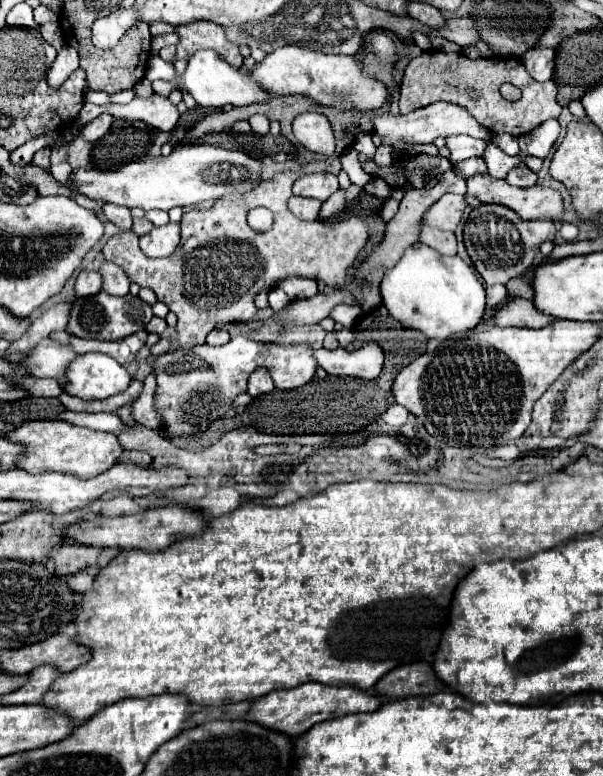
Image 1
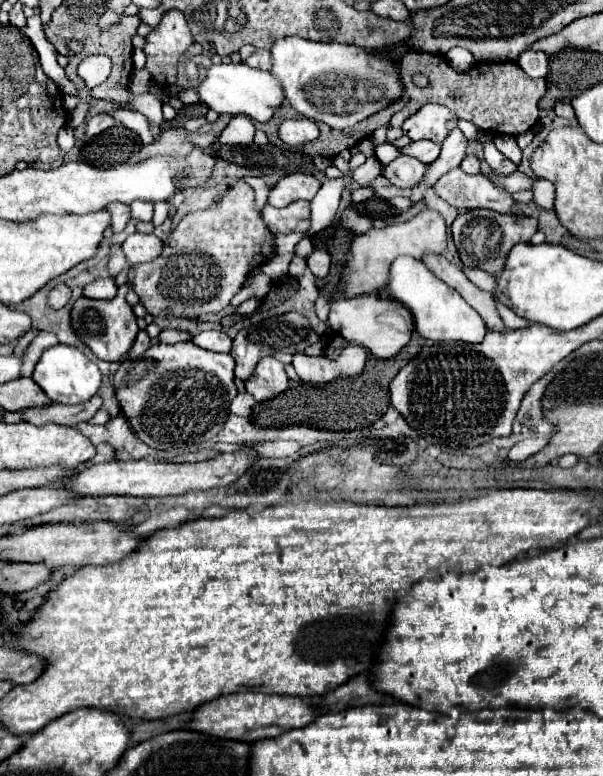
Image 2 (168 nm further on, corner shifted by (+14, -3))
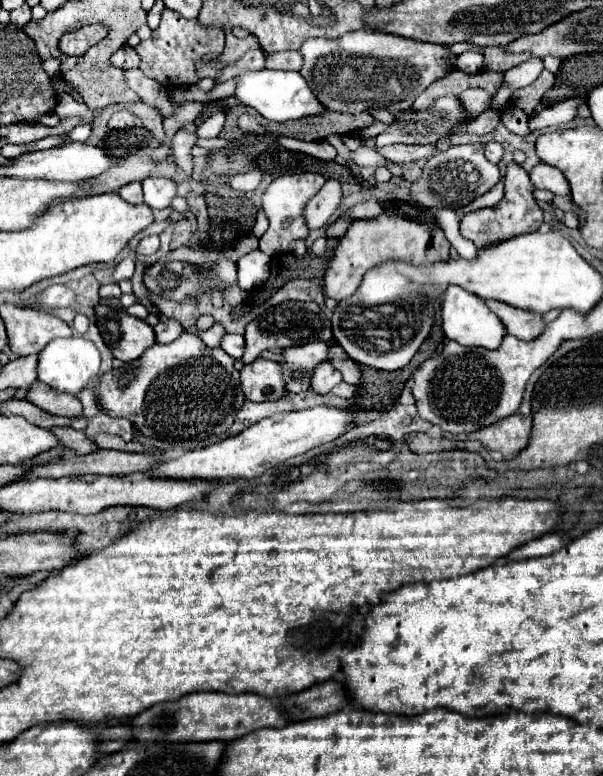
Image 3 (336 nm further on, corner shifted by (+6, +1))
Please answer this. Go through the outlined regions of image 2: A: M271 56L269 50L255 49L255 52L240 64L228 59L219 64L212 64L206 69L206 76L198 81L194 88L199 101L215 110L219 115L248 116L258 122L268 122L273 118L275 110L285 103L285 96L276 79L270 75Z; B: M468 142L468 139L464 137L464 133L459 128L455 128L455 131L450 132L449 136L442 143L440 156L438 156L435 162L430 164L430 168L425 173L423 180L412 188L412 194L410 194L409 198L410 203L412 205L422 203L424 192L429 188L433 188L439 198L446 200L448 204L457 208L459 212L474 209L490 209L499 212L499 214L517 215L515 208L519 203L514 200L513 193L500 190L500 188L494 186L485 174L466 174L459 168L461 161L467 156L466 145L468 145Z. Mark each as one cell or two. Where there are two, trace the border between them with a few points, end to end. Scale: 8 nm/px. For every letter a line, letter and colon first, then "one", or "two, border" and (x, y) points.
A: two, border (242, 61), (248, 66), (268, 71)
B: two, border (458, 167), (454, 167), (446, 172), (434, 184), (434, 187)

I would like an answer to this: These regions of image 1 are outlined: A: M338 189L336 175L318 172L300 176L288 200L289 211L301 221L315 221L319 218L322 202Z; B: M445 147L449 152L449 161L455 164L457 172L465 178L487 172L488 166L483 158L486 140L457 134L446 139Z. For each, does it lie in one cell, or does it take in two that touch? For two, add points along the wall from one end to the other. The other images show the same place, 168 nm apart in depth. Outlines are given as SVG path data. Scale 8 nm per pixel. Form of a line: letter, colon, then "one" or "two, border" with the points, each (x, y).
A: two, border (293, 196), (317, 198), (321, 202)
B: two, border (482, 157), (473, 156), (459, 160), (455, 164)

